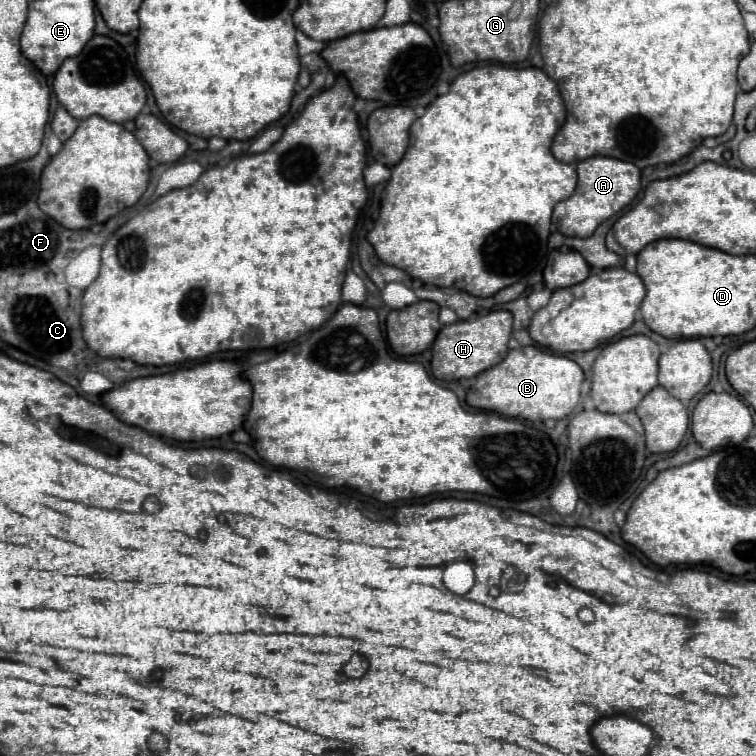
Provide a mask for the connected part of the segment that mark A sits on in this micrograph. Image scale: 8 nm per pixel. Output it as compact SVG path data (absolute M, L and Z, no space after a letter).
M593 156L581 160L577 162L577 174L579 182L575 194L559 202L553 210L553 224L565 236L581 236L581 238L591 236L603 220L611 218L613 214L629 206L641 188L641 170L635 164L617 158Z

